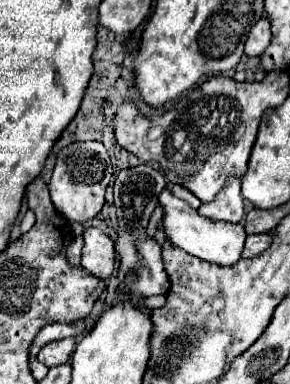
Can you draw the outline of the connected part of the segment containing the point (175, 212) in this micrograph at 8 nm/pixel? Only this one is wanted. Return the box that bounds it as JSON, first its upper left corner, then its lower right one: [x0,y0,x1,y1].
[158,187,246,265]

